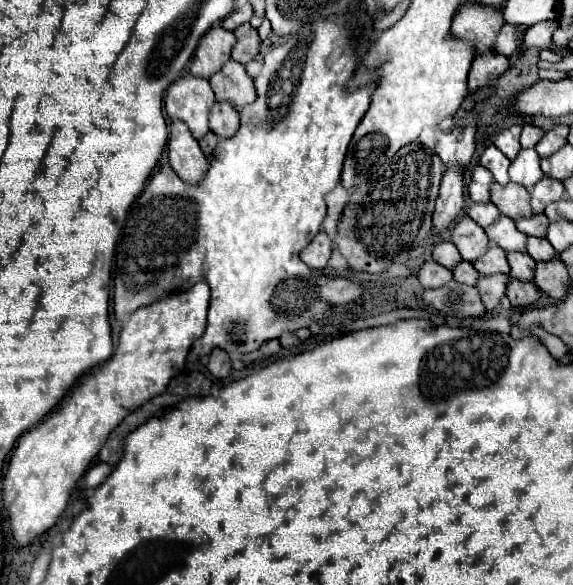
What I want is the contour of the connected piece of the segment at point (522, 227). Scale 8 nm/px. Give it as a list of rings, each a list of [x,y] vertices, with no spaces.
[[[540,214],[540,216],[532,216],[530,220],[518,220],[518,222],[516,222],[516,228],[518,228],[520,232],[524,232],[526,236],[546,238],[548,224],[550,224],[550,220],[548,220],[544,214]]]

